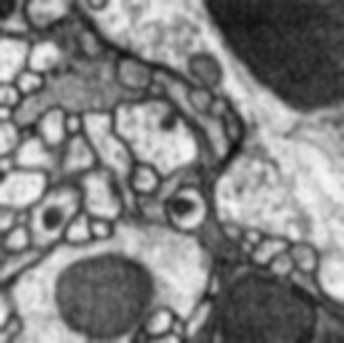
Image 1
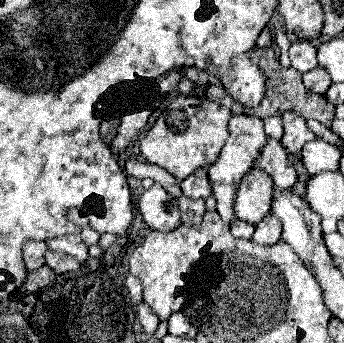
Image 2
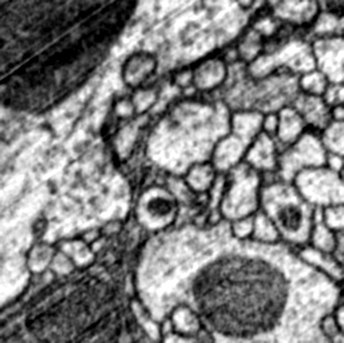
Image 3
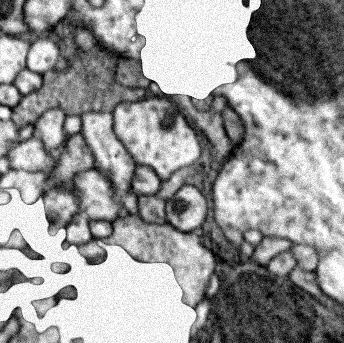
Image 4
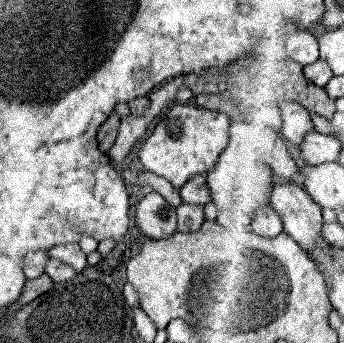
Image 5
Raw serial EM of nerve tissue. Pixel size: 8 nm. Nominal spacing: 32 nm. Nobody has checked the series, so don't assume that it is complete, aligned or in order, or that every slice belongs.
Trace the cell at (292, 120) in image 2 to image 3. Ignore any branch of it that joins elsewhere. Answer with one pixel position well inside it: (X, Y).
(291, 124)

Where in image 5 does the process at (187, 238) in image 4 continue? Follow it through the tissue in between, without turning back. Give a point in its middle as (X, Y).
(247, 289)

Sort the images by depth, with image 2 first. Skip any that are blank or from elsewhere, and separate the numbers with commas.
2, 5, 4, 1, 3

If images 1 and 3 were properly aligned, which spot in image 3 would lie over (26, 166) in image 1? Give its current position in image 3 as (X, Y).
(317, 166)

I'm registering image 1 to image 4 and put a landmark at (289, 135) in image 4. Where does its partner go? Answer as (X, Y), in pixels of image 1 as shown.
(289, 135)

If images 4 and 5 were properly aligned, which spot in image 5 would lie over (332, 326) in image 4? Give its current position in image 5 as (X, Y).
(9, 334)

